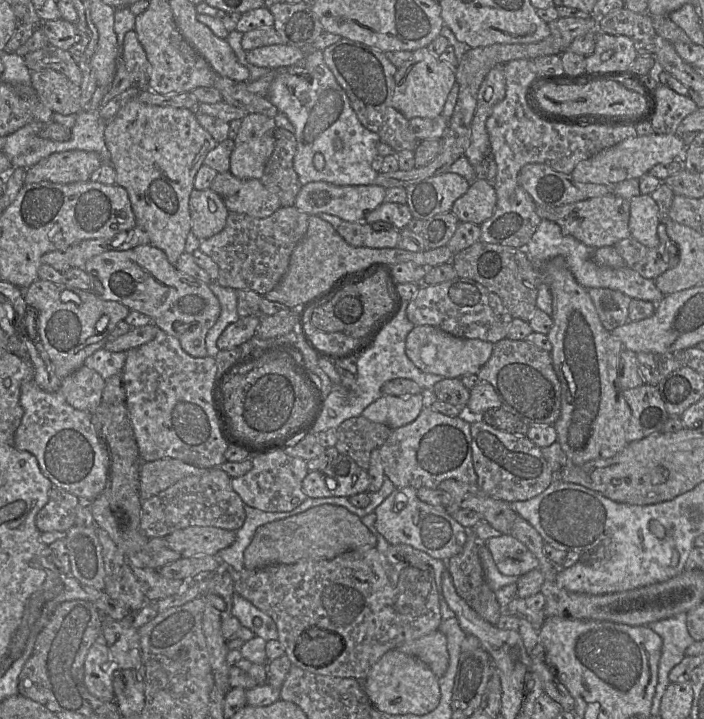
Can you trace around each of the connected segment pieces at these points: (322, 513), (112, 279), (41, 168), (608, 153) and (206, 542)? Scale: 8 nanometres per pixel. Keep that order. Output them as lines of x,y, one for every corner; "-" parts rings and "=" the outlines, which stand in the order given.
322,504
314,506
306,511
276,520
259,526
252,541
244,551
244,568
258,570
269,565
293,564
302,559
332,559
348,550
370,549
377,545
376,536
362,522
361,518
347,510
343,506
333,504
=
145,244
129,250
109,250
88,260
84,269
93,277
95,295
149,316
158,328
177,338
190,356
208,356
205,338
220,315
219,300
208,284
172,265
161,249
=
84,150
57,152
27,168
24,183
49,181
56,184
71,184
89,181
92,173
102,164
95,152
=
652,134
628,138
596,155
579,162
571,175
578,182
616,185
628,179
640,179
650,169
660,163
680,159
685,151
685,143
678,134
=
189,526
164,537
168,547
181,558
216,556
236,539
235,531
217,527

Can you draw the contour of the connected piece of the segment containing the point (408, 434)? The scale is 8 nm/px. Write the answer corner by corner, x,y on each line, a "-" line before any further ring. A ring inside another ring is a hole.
430,391
427,405
411,423
393,429
391,435
379,448
385,476
396,488
437,488
446,479
477,484
478,477
472,462
471,431
468,422
459,416
447,416
436,412
431,404
437,400

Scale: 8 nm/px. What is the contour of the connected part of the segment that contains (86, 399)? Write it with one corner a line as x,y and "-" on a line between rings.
82,365
62,379
60,391
73,408
93,414
102,402
105,383
98,372

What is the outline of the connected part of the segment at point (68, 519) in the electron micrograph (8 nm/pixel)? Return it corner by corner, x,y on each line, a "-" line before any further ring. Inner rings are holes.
52,485
49,501
36,515
36,526
40,532
67,532
75,525
76,509
80,505
77,496

